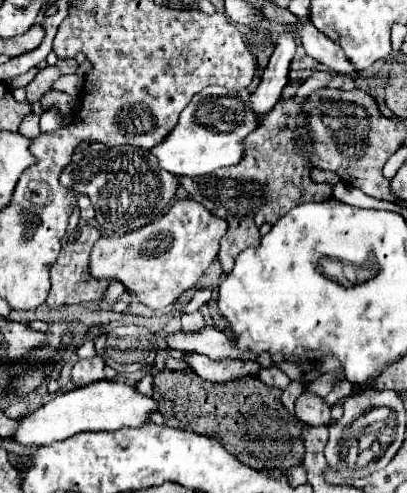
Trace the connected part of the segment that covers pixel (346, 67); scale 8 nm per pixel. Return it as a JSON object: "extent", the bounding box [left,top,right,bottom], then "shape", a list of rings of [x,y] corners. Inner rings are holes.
{"extent":[294,22,358,76],"shape":[[[308,22],[304,26],[294,26],[294,28],[298,30],[298,36],[300,36],[300,42],[302,42],[306,54],[312,56],[314,60],[318,60],[320,64],[324,64],[328,70],[332,70],[336,74],[344,74],[344,76],[358,72],[352,66],[352,62],[348,62],[348,58],[344,58],[344,52],[340,50],[340,46],[336,46],[336,42],[332,42],[330,38],[320,34],[320,30],[316,30],[312,26],[312,22]]]}

